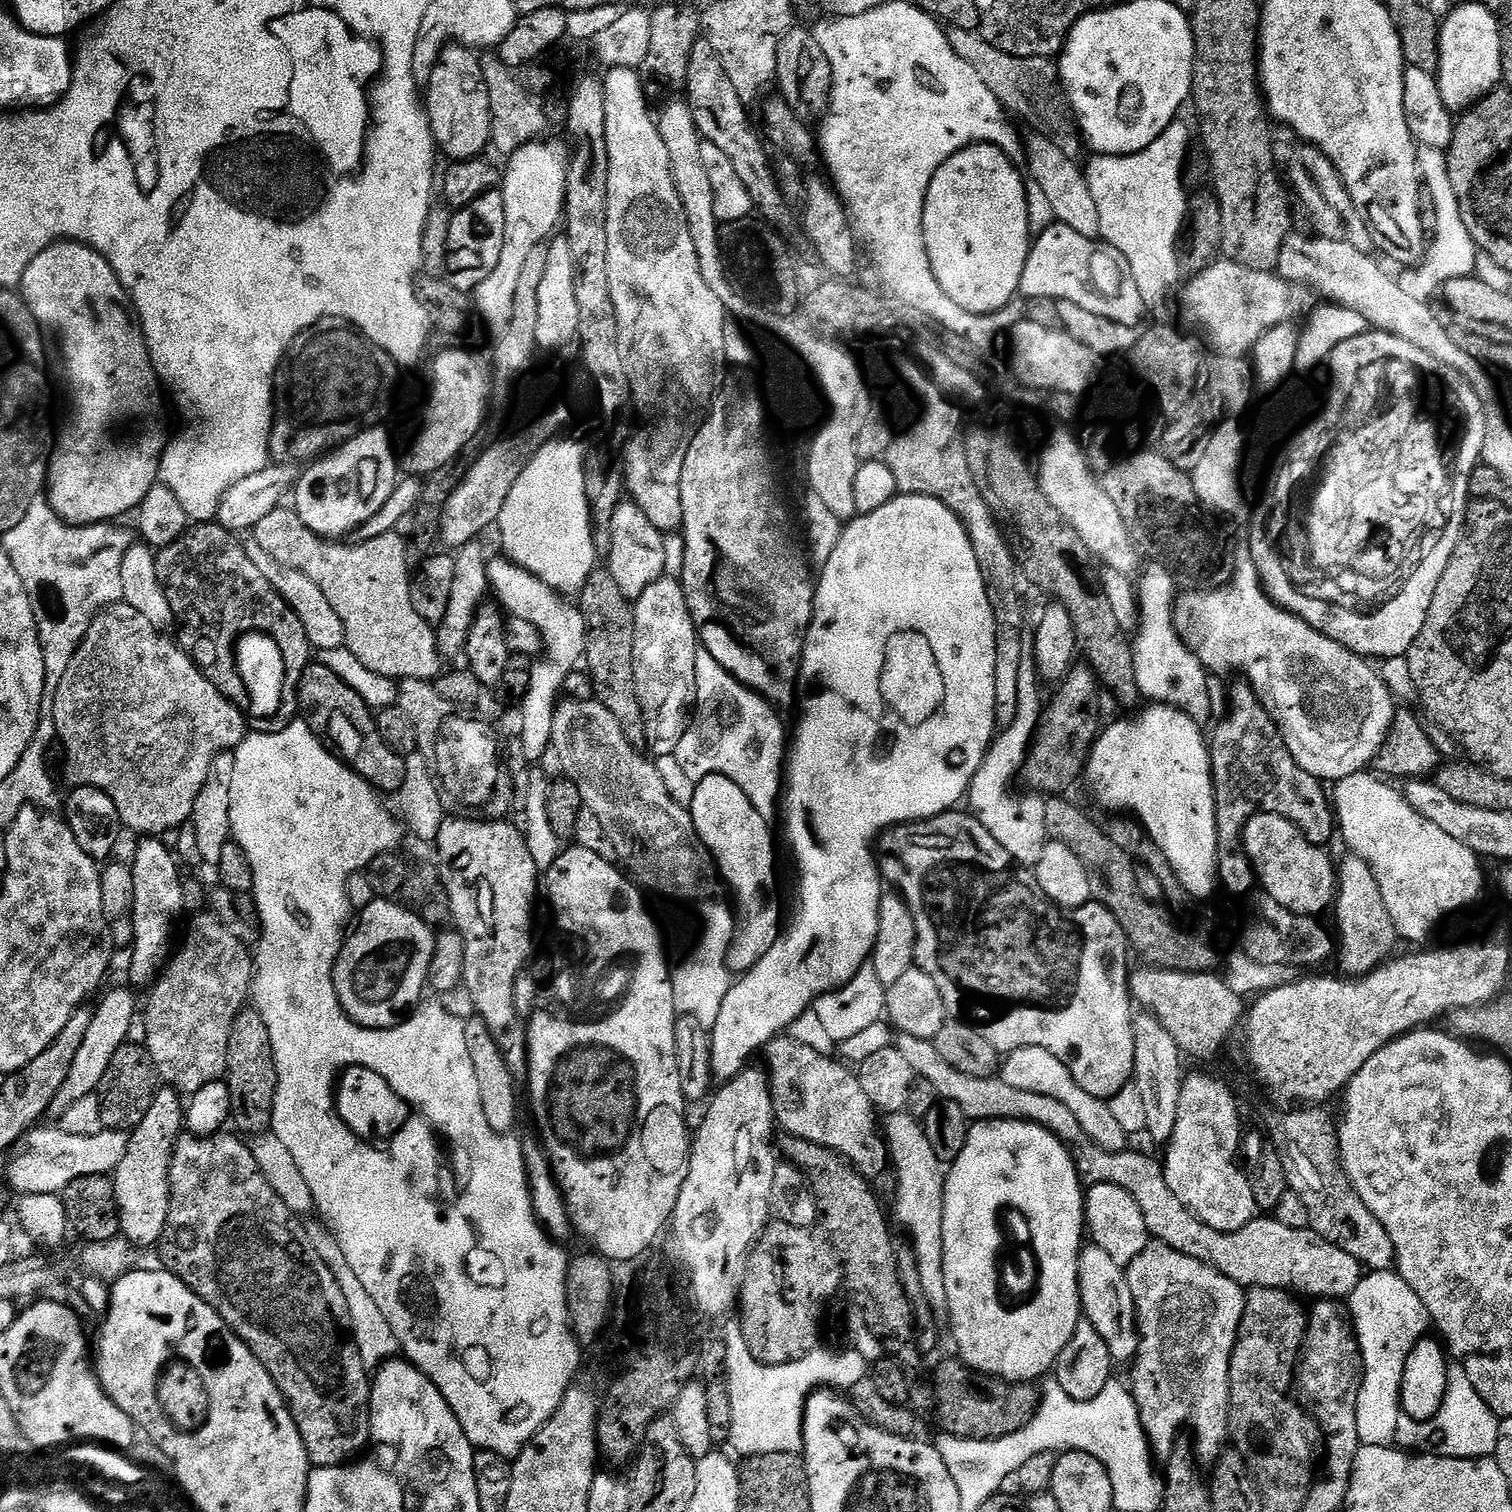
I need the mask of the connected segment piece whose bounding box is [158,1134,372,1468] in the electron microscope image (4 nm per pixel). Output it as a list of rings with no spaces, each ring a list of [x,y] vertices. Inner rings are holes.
[[[184,1134],[176,1141],[172,1165],[168,1171],[170,1214],[164,1227],[164,1237],[158,1245],[160,1260],[164,1263],[161,1265],[177,1276],[191,1292],[198,1294],[198,1298],[207,1302],[231,1326],[232,1333],[260,1359],[262,1366],[266,1366],[270,1378],[274,1378],[278,1390],[288,1401],[288,1408],[292,1411],[292,1417],[302,1434],[302,1442],[308,1451],[309,1461],[318,1468],[343,1466],[369,1447],[372,1435],[370,1369],[363,1364],[362,1354],[359,1353],[359,1348],[356,1345],[351,1328],[350,1314],[347,1312],[345,1295],[342,1294],[342,1289],[330,1268],[326,1266],[326,1262],[315,1253],[314,1246],[311,1245],[310,1238],[307,1237],[305,1225],[301,1223],[296,1213],[288,1209],[286,1202],[282,1202],[282,1198],[278,1198],[278,1194],[274,1194],[270,1182],[266,1182],[266,1174],[262,1174],[262,1170],[258,1170],[258,1162],[254,1162],[251,1147],[247,1143],[244,1145],[240,1141],[243,1139],[239,1135],[224,1135],[202,1137]]]

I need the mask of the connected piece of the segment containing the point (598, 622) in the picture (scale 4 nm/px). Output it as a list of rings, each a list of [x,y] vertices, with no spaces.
[[[604,568],[595,569],[589,576],[579,593],[578,606],[587,622],[584,662],[585,665],[588,664],[586,666],[592,678],[593,695],[617,719],[622,734],[634,746],[636,752],[645,753],[648,748],[648,739],[636,670],[635,607],[625,598],[613,576]]]

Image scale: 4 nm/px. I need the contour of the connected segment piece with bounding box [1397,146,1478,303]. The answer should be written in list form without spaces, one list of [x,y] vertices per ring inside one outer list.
[[[1422,146],[1417,151],[1423,185],[1434,197],[1438,217],[1436,240],[1428,246],[1425,257],[1416,267],[1405,267],[1397,275],[1402,291],[1415,301],[1429,303],[1431,296],[1439,295],[1445,285],[1454,278],[1471,276],[1475,273],[1478,249],[1462,220],[1461,204],[1454,186],[1451,185],[1447,153],[1440,148]]]

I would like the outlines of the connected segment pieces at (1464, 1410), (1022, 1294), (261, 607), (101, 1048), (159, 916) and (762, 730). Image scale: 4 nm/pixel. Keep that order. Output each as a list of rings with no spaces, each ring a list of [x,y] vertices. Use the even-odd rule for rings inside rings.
[[[1456,1370],[1449,1371],[1442,1410],[1438,1410],[1436,1417],[1426,1422],[1418,1422],[1402,1414],[1398,1418],[1396,1444],[1401,1449],[1430,1456],[1462,1458],[1463,1460],[1483,1460],[1491,1457],[1498,1446],[1501,1417],[1493,1414],[1490,1406],[1485,1403],[1481,1403],[1480,1408],[1472,1408],[1473,1393],[1466,1388],[1464,1392],[1463,1387],[1465,1388],[1465,1385],[1462,1383],[1461,1373]]]
[[[982,1120],[969,1127],[962,1154],[958,1154],[958,1158],[946,1172],[942,1246],[948,1299],[947,1323],[952,1324],[952,1336],[956,1339],[957,1350],[960,1351],[957,1352],[959,1359],[973,1372],[995,1376],[997,1380],[1007,1380],[1010,1384],[1026,1384],[1047,1377],[1055,1369],[1056,1360],[1062,1354],[1063,1347],[1070,1342],[1075,1328],[1082,1319],[1079,1260],[1082,1245],[1086,1240],[1085,1197],[1086,1188],[1071,1152],[1050,1130],[1025,1120]]]
[[[218,522],[189,527],[170,546],[159,549],[155,559],[158,578],[180,628],[180,647],[230,703],[247,709],[248,694],[236,669],[234,649],[240,637],[258,632],[258,626],[270,626],[272,610],[282,610],[284,599],[276,593],[276,585],[250,562],[243,543]]]
[[[116,988],[113,992],[106,993],[104,1001],[98,1006],[95,1005],[90,1030],[86,1030],[86,1038],[74,1058],[74,1066],[70,1066],[70,1078],[62,1082],[62,1090],[58,1090],[52,1103],[50,1112],[53,1117],[58,1118],[66,1110],[70,1110],[70,1106],[74,1106],[78,1098],[86,1098],[99,1089],[102,1078],[110,1066],[110,1058],[114,1058],[117,1050],[131,1037],[128,1035],[132,1032],[132,1019],[136,1016],[136,1000],[131,996],[133,993],[125,988]]]
[[[144,838],[136,848],[136,857],[130,860],[134,878],[133,941],[130,945],[132,961],[128,964],[131,987],[151,989],[163,973],[169,959],[168,939],[172,936],[172,923],[184,908],[184,884],[180,881],[181,869],[173,849],[160,838]]]
[[[703,646],[696,649],[694,662],[696,675],[696,697],[694,715],[691,717],[688,731],[682,742],[678,742],[675,756],[687,777],[695,782],[702,781],[708,775],[724,775],[750,798],[754,810],[766,818],[772,818],[776,807],[782,804],[782,789],[786,784],[786,740],[784,744],[784,724],[780,721],[781,713],[770,701],[765,700],[759,692],[753,692],[738,678],[734,678],[709,654]]]

